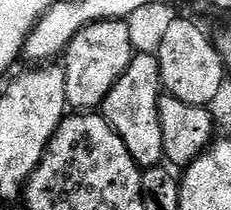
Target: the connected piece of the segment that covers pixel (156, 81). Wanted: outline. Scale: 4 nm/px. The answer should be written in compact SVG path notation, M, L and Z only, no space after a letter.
M139 52L132 58L129 68L125 68L121 80L117 80L101 107L104 120L115 129L117 136L121 136L121 140L125 140L129 156L133 156L141 168L158 166L164 161L165 143L161 140L159 115L159 99L164 93L158 57L154 53Z

